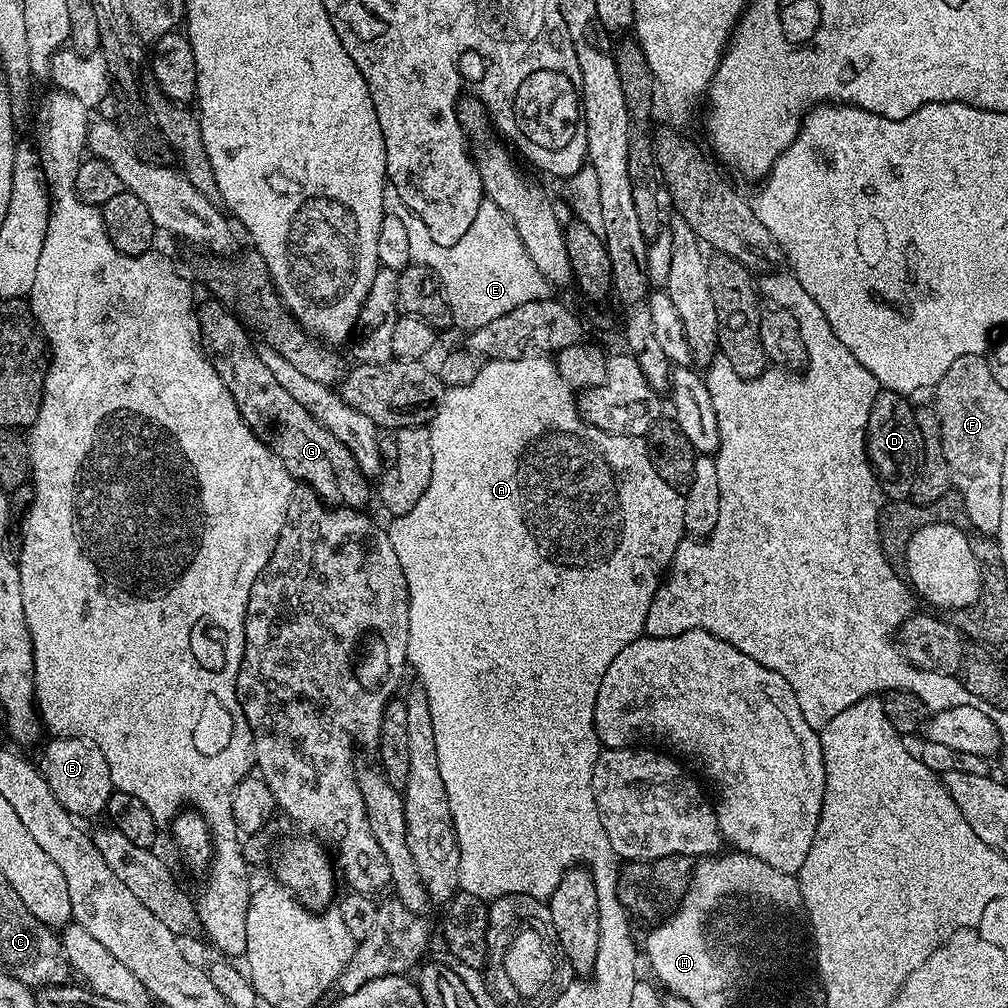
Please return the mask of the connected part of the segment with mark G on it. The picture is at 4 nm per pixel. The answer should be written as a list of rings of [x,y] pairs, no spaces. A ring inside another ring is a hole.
[[[208,298],[204,305],[196,308],[196,321],[200,327],[200,337],[204,340],[204,344],[207,344],[211,359],[216,361],[220,375],[224,376],[226,390],[230,390],[232,402],[238,406],[239,414],[250,426],[253,434],[274,453],[282,462],[282,466],[286,466],[288,473],[301,485],[311,488],[329,506],[367,509],[368,499],[371,496],[373,499],[374,492],[373,489],[372,492],[368,489],[369,477],[364,475],[358,462],[354,462],[354,454],[350,454],[350,450],[346,450],[346,446],[342,446],[342,442],[338,442],[338,438],[334,438],[334,434],[330,434],[330,430],[322,426],[322,422],[318,422],[318,418],[310,414],[310,410],[306,410],[306,406],[301,406],[274,379],[274,374],[270,374],[266,362],[262,362],[257,345],[255,343],[252,345],[253,337],[239,315],[227,303],[216,298]]]

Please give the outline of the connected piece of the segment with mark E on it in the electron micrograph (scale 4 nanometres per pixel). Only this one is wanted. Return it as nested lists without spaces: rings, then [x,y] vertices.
[[[390,183],[384,185],[384,210],[394,218],[399,218],[402,226],[406,226],[406,238],[410,242],[410,258],[412,263],[426,266],[440,280],[440,286],[444,289],[444,297],[448,303],[448,309],[452,315],[452,323],[458,329],[471,330],[478,326],[486,326],[486,322],[494,322],[494,318],[502,318],[502,314],[510,314],[514,306],[522,306],[522,302],[534,302],[535,300],[547,300],[553,295],[553,285],[540,273],[538,266],[530,260],[530,254],[526,254],[526,246],[522,246],[522,238],[518,238],[518,230],[514,230],[514,222],[498,207],[493,200],[484,199],[478,206],[478,215],[474,218],[470,230],[458,238],[450,246],[436,244],[434,238],[430,238],[430,230],[422,222],[422,218],[414,215],[409,208],[398,198],[398,190]]]

